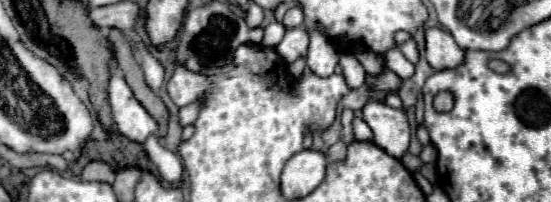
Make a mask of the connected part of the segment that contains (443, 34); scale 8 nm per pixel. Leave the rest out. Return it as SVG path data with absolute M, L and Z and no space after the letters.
M428 27L426 33L426 61L436 69L458 67L464 59L464 51L456 45L452 35L440 27Z

